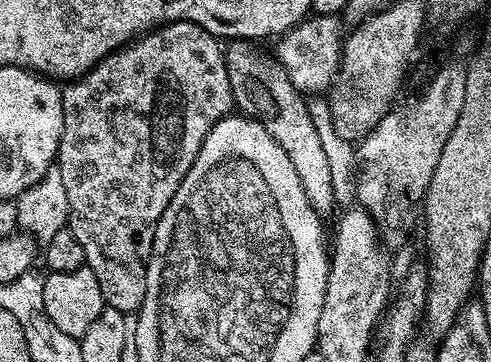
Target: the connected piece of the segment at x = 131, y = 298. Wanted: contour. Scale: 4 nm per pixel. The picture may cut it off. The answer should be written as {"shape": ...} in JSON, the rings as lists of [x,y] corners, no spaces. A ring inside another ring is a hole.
{"shape":[[[183,21],[163,24],[141,35],[131,45],[125,45],[118,48],[117,51],[112,51],[101,63],[94,65],[84,75],[71,80],[63,88],[64,128],[60,134],[60,148],[56,151],[54,163],[62,173],[62,185],[66,185],[66,201],[68,202],[66,226],[74,233],[74,237],[78,237],[78,241],[82,245],[84,262],[92,270],[94,277],[98,277],[98,285],[102,289],[107,306],[125,313],[139,312],[146,297],[146,273],[148,272],[148,262],[152,256],[156,222],[160,220],[162,213],[170,205],[174,193],[178,193],[178,185],[182,185],[190,165],[194,165],[194,161],[202,149],[202,141],[206,141],[212,126],[233,114],[233,111],[232,86],[228,76],[228,65],[224,61],[221,40],[206,29],[202,29],[197,23]]]}

